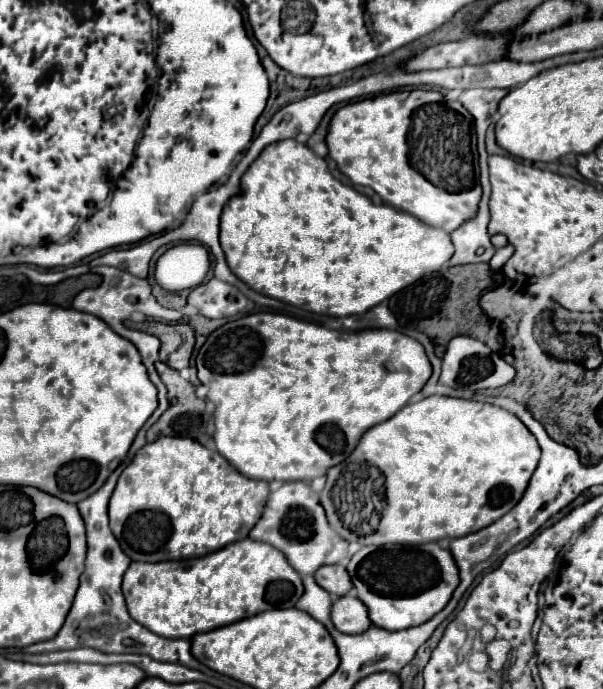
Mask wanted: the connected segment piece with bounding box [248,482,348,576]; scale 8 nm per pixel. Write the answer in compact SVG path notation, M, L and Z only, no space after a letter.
M284 482L276 492L270 492L266 508L248 536L284 552L292 568L296 568L302 576L314 574L322 566L340 562L348 550L348 542L332 532L318 494L314 494L304 482Z

